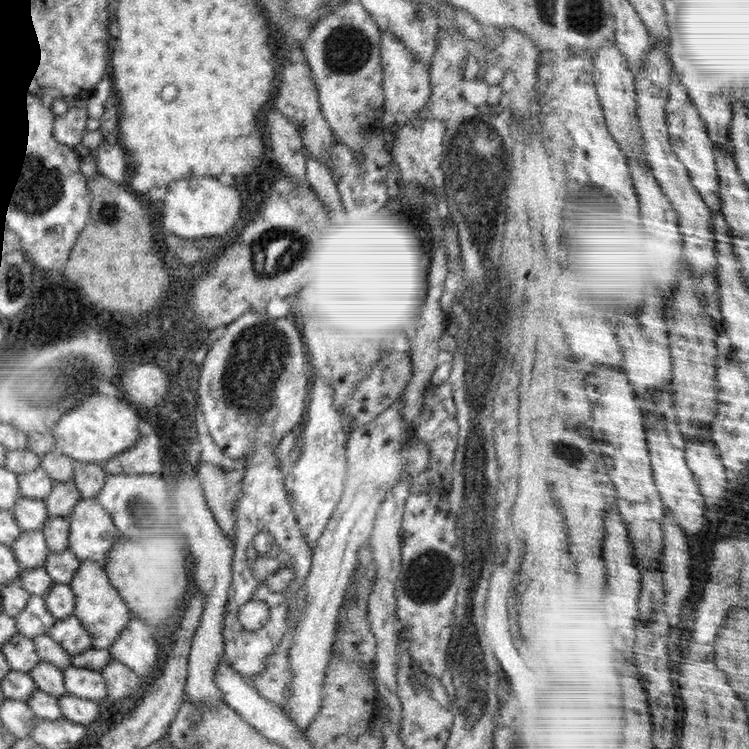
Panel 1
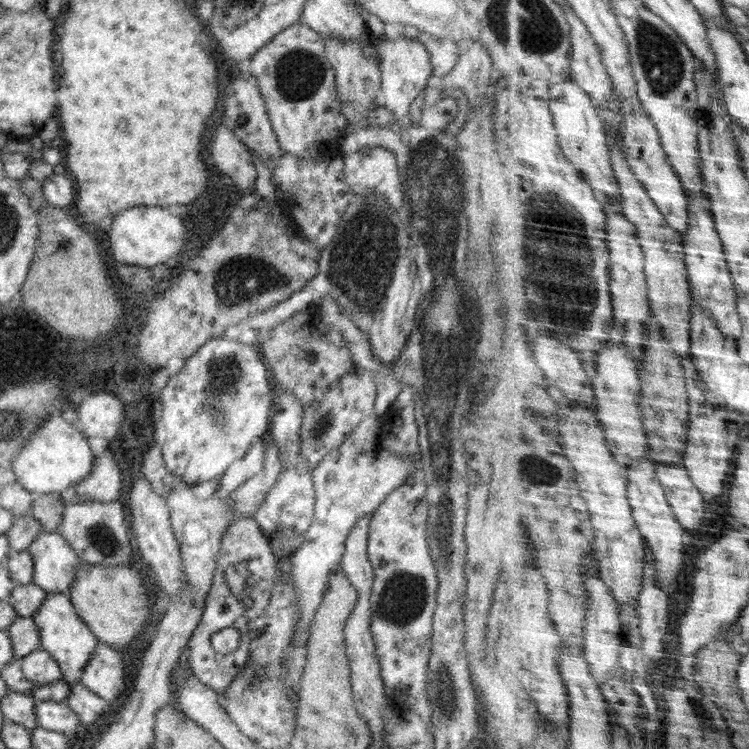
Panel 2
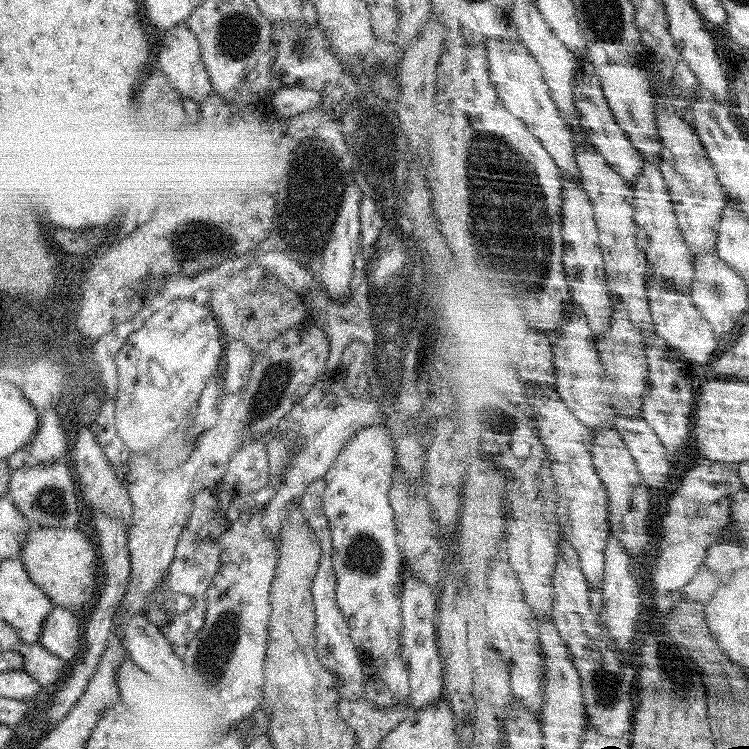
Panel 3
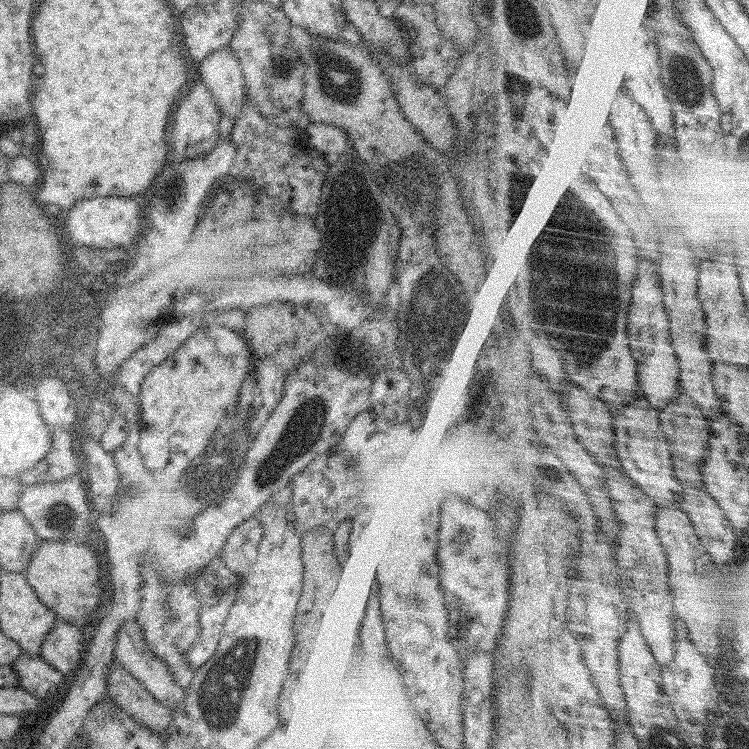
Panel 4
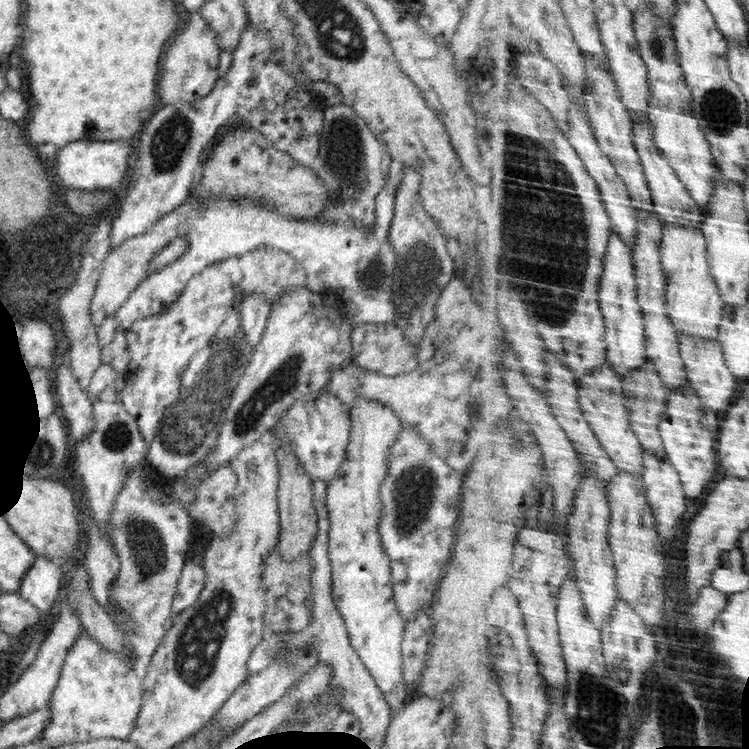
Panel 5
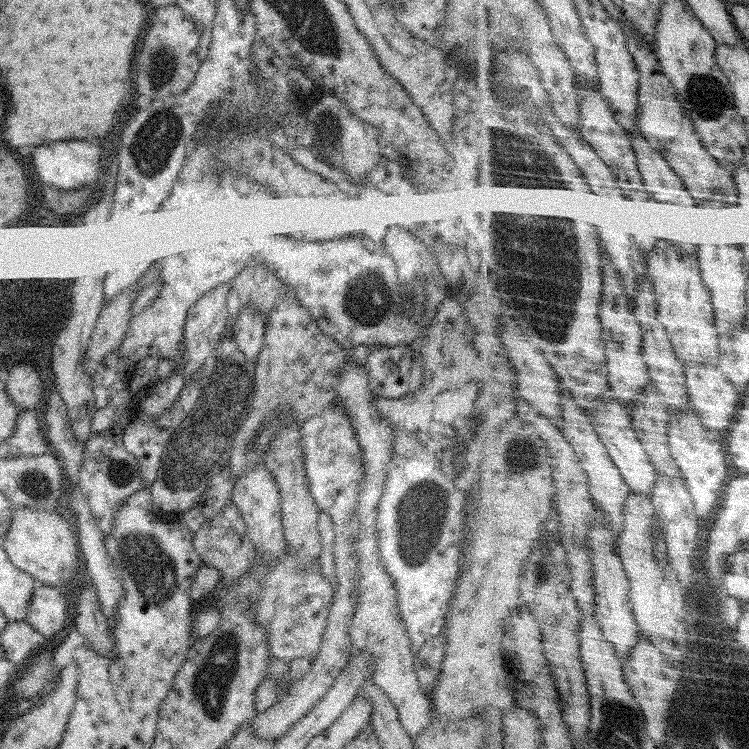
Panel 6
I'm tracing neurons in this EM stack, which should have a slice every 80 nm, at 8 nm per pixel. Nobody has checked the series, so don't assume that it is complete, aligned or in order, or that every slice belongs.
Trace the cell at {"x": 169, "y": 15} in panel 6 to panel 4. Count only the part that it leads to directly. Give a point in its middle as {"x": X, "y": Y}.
{"x": 194, "y": 131}

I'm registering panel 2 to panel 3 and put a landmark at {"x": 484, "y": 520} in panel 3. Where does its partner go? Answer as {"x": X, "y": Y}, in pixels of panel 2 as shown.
{"x": 522, "y": 570}

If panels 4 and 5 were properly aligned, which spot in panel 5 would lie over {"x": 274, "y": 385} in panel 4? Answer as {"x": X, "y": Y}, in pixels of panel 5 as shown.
{"x": 259, "y": 335}

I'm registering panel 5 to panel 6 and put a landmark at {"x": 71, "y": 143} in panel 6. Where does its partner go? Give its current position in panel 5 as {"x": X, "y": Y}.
{"x": 84, "y": 142}

